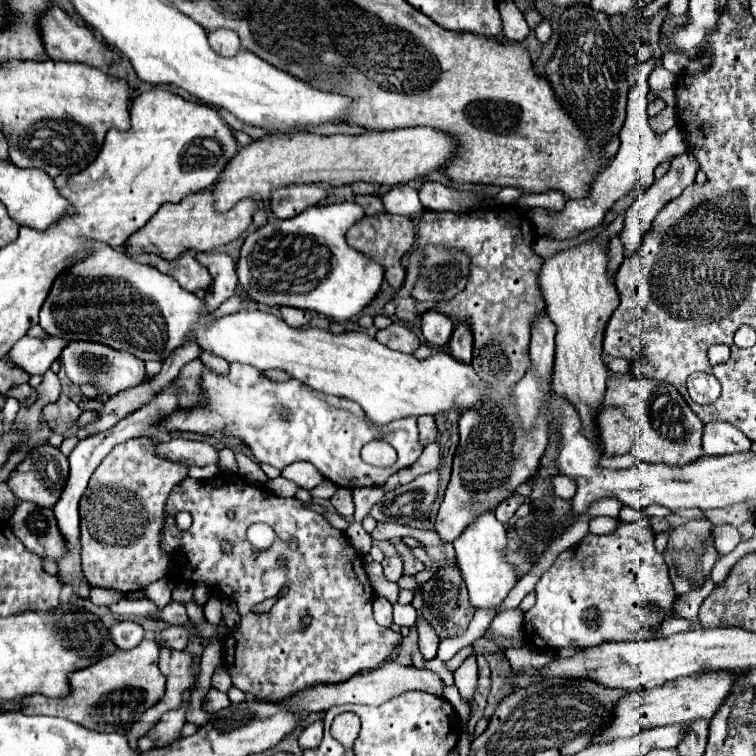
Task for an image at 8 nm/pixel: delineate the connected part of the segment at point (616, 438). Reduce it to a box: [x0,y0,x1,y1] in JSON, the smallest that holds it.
[598,409,632,455]

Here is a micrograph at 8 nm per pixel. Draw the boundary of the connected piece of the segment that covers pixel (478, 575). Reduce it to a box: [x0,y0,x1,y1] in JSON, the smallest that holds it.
[452,513,518,611]

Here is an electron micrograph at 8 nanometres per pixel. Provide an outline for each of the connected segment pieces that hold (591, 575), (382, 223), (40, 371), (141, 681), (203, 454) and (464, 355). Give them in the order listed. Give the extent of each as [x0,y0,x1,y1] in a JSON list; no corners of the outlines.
[[524,519,676,649],[348,213,416,287],[6,337,68,375],[24,639,166,733],[156,437,220,467],[448,323,472,363]]

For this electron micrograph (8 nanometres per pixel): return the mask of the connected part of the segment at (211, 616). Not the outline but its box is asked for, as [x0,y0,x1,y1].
[204,597,222,624]

